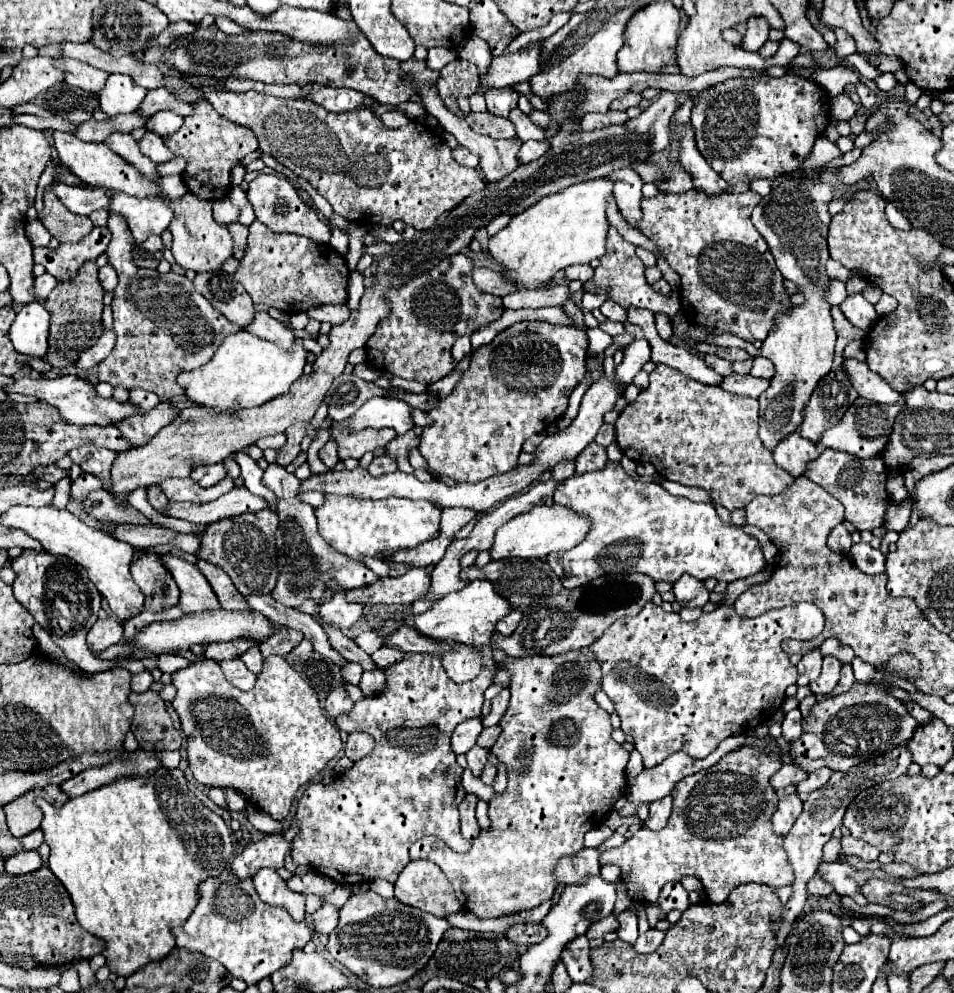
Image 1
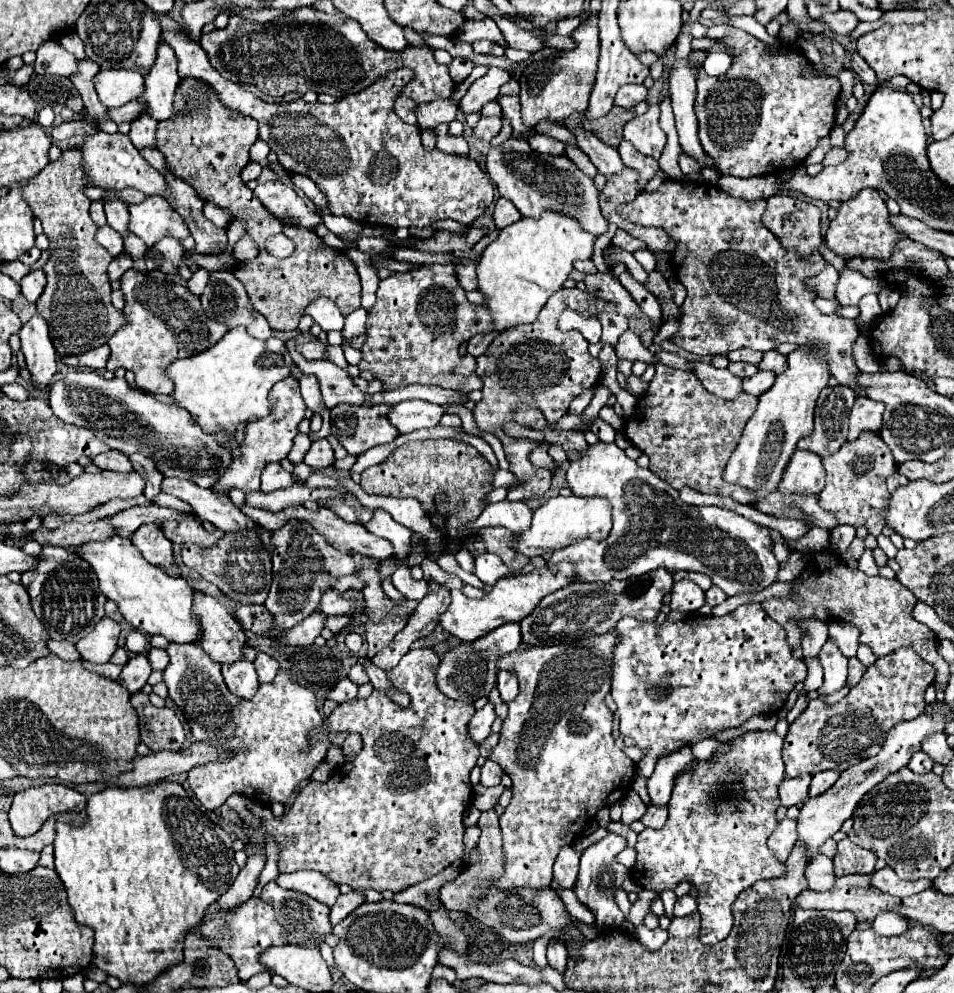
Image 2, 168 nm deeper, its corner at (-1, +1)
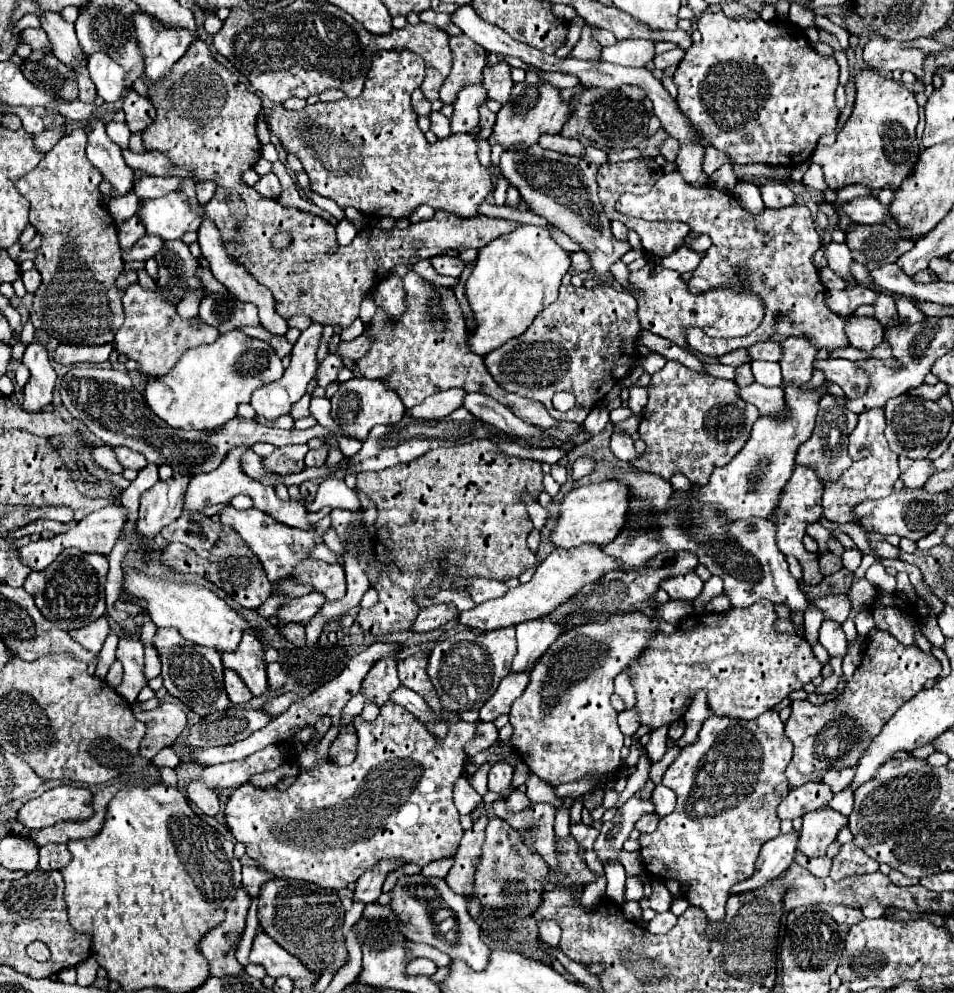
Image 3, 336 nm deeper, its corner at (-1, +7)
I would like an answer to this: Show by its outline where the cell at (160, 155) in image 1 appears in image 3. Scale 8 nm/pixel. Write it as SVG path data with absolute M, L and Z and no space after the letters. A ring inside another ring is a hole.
M129 89L127 95L123 97L123 111L127 115L125 123L129 125L131 133L141 133L147 125L153 123L155 117L155 109L151 101L147 97L141 97L133 89Z

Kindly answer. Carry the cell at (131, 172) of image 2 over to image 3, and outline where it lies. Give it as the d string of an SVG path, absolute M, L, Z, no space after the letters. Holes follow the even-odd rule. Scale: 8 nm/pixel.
M111 121L111 123L107 123L107 133L109 133L109 137L119 145L119 147L127 147L129 145L129 135L131 135L131 131L129 131L129 127L125 125L125 123L115 123L115 121Z

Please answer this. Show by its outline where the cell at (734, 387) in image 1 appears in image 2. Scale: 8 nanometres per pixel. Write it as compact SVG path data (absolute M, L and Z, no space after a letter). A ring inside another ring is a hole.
M757 371L753 377L743 379L743 391L753 393L753 395L759 397L763 391L767 391L767 389L773 385L773 379L775 379L775 373Z

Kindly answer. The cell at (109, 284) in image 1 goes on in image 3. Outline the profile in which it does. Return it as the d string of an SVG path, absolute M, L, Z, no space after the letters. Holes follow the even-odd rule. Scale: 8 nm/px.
M145 235L143 239L139 239L131 251L125 251L123 253L123 261L129 263L129 261L147 261L153 257L153 253L157 253L157 249L163 247L163 239L161 237L151 237L151 235Z

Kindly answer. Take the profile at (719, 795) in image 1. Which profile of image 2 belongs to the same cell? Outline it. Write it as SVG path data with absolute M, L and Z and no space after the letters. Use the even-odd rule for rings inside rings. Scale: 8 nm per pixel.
M749 731L741 737L735 737L729 741L731 749L719 749L715 753L715 759L711 761L697 761L697 767L691 771L691 773L685 773L685 775L679 775L677 777L677 783L673 787L673 795L671 795L671 801L669 801L669 819L665 823L665 827L661 827L659 831L655 829L643 829L639 833L639 839L637 839L637 861L635 865L631 867L631 879L635 879L643 889L649 889L649 891L655 891L655 893L661 893L661 891L667 891L667 889L675 889L677 883L681 883L683 879L689 881L693 887L691 887L689 894L694 897L699 903L699 915L701 915L701 933L699 933L699 939L707 945L713 945L713 943L719 943L721 939L725 939L725 935L729 935L731 927L733 927L733 915L731 915L731 905L733 901L737 899L737 895L745 889L749 889L751 885L755 885L757 881L761 879L777 879L777 877L783 877L785 875L785 863L781 863L775 853L769 849L767 845L767 837L771 835L771 831L775 829L777 825L777 819L775 819L775 811L777 807L781 805L779 801L779 795L777 795L777 787L781 783L781 779L785 777L785 765L783 765L783 759L781 759L781 747L783 747L783 739L775 733L775 731Z

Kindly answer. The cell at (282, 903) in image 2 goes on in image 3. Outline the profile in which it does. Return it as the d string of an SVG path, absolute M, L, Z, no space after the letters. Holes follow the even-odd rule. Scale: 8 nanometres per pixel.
M271 879L261 885L259 893L259 927L285 951L297 957L307 969L321 975L329 969L341 969L347 959L343 937L345 909L337 893L313 883L293 879Z

